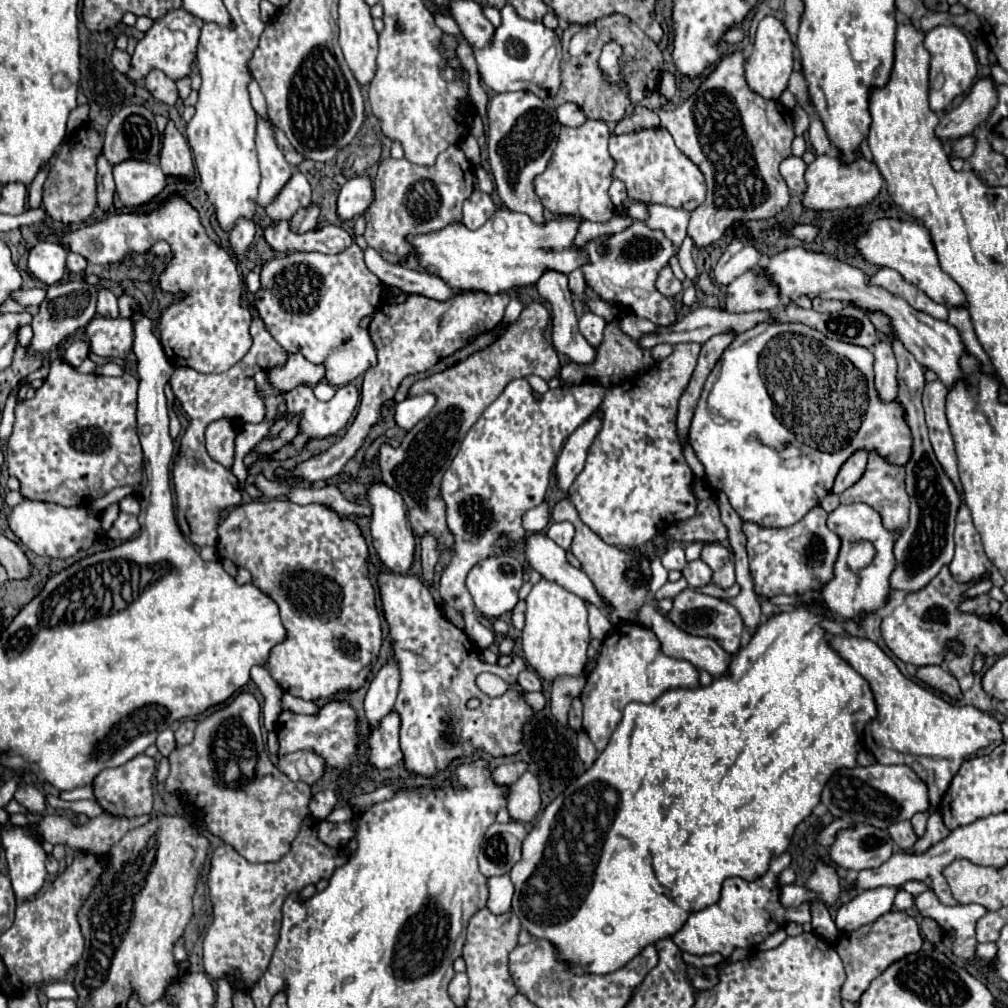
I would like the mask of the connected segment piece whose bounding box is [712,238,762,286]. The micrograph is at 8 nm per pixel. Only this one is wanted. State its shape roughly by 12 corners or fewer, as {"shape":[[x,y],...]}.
{"shape":[[734,238],[712,276],[726,286],[760,264],[760,252]]}

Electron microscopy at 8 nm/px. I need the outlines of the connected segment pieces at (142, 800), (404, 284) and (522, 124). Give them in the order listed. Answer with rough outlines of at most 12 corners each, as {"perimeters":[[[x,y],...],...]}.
{"perimeters":[[[140,754],[94,780],[98,804],[116,816],[152,810],[156,760]],[[376,250],[364,262],[386,286],[446,302],[462,290],[442,278],[386,262]],[[534,92],[488,102],[488,156],[508,210],[544,222],[534,178],[560,128]]]}

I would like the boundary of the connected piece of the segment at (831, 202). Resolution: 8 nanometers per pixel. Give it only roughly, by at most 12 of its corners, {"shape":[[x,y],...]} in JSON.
{"shape":[[818,156],[802,204],[842,210],[872,202],[884,186],[874,162]]}

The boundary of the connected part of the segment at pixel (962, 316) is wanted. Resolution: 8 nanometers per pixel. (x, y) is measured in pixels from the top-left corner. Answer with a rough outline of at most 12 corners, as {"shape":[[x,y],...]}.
{"shape":[[952,308],[948,322],[960,332],[966,350],[994,374],[980,346],[968,308]]}

